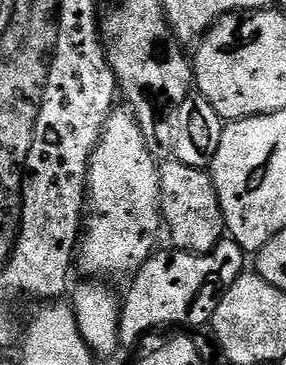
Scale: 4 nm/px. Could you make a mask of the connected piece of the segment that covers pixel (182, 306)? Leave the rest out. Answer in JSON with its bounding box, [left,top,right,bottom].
[120,240,245,347]

